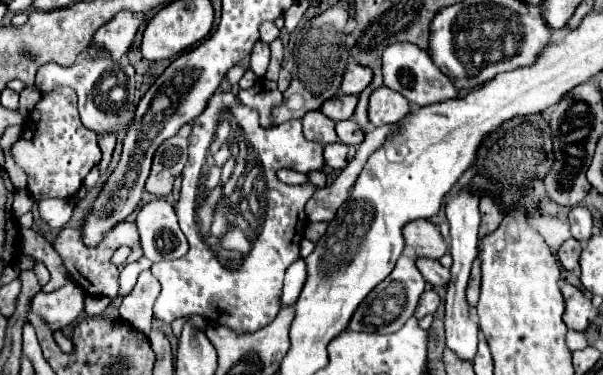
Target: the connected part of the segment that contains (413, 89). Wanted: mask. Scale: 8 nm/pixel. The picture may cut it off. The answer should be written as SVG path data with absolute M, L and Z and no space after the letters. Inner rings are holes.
M392 44L384 50L384 58L382 58L382 76L384 76L384 86L404 94L414 106L426 106L426 104L434 104L434 102L444 102L448 98L456 98L458 90L452 86L450 78L446 74L442 74L432 60L428 58L428 54L422 48L416 48L414 44ZM408 74L410 82L402 84L402 76Z

